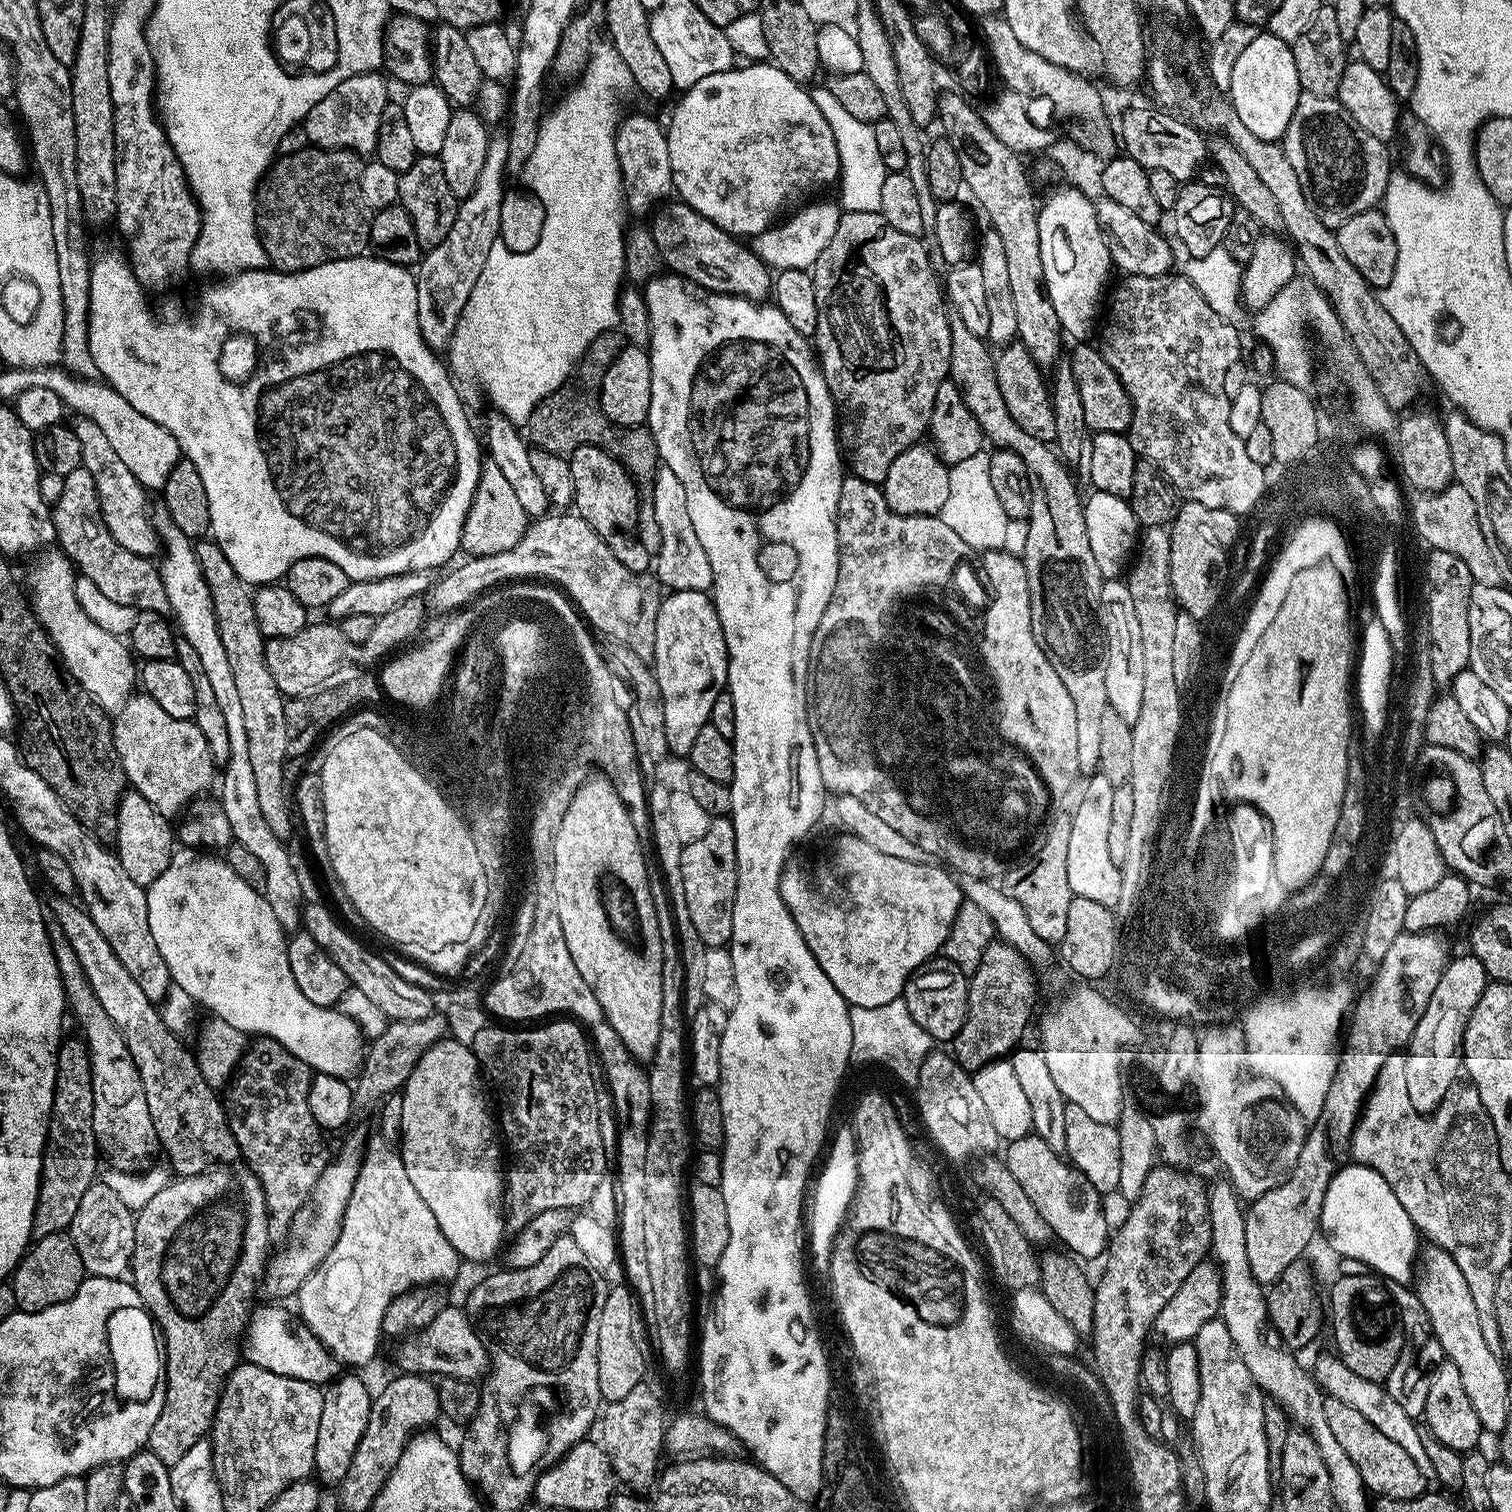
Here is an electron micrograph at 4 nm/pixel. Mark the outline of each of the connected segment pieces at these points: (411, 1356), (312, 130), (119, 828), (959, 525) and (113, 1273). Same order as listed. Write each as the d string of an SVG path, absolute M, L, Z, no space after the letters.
M460 1306L443 1308L424 1328L419 1329L399 1341L396 1356L405 1373L423 1374L429 1378L452 1376L459 1381L479 1381L487 1373L488 1351L476 1333L476 1328L468 1318L468 1313Z
M375 71L363 72L361 76L352 76L339 84L326 98L322 98L322 102L318 102L318 106L314 106L314 110L310 110L307 119L302 122L302 129L312 139L309 141L325 150L375 153L378 122L382 118L382 110L390 103L387 83L389 81Z
M128 790L120 797L120 803L114 813L115 851L120 857L122 866L126 866L126 874L130 874L130 878L134 878L134 882L142 886L153 884L168 869L168 863L172 861L174 855L174 847L172 848L174 832L168 829L163 814L156 812L156 808L157 805L145 798L141 792Z
M981 450L962 462L951 465L950 474L950 495L946 497L946 506L938 513L943 527L955 530L966 542L969 549L980 548L981 553L1003 549L1005 541L1006 524L1008 515L1002 510L998 503L998 497L994 495L994 486L990 482L989 453Z
M99 1182L91 1184L86 1194L82 1194L78 1214L74 1214L74 1222L70 1225L70 1235L74 1246L78 1246L85 1273L98 1278L121 1279L132 1263L135 1229L134 1212L127 1208L117 1194Z

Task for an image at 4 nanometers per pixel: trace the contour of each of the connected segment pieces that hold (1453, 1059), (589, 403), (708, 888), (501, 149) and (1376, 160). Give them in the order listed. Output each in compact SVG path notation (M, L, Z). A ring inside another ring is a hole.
M1465 954L1457 958L1449 959L1446 970L1442 978L1438 978L1438 987L1434 994L1430 994L1430 1006L1426 1006L1426 1014L1418 1022L1414 1030L1412 1039L1406 1045L1406 1094L1410 1094L1410 1102L1414 1110L1422 1113L1430 1113L1435 1110L1446 1098L1446 1090L1450 1090L1453 1084L1457 1083L1458 1077L1462 1072L1462 1049L1464 1047L1464 1027L1468 1024L1470 1014L1474 1014L1474 1006L1478 998L1482 998L1485 988L1490 983L1488 972L1478 962L1478 958L1471 954Z
M587 349L584 359L574 372L574 380L580 383L581 388L574 388L572 384L564 385L537 404L524 426L525 430L528 430L527 439L533 447L567 457L584 444L601 447L604 452L608 452L608 444L656 444L649 427L619 429L606 418L601 409L601 382L614 357L616 356L613 352L591 352Z
M728 816L713 818L706 834L702 834L702 838L684 845L681 870L686 907L689 910L690 922L698 932L699 940L708 948L725 947L732 938L732 911L736 901L736 835Z
M489 135L486 163L482 165L482 174L478 174L478 186L474 186L473 192L465 200L459 201L450 234L446 234L438 246L427 249L415 269L418 326L422 338L433 350L447 349L452 341L458 318L476 290L482 266L486 266L490 246L501 239L500 219L504 216L504 180L508 176L509 158L510 142L507 135Z
M1301 92L1294 118L1284 131L1282 147L1290 166L1294 166L1294 174L1298 174L1302 194L1306 194L1314 214L1328 228L1335 230L1346 218L1377 207L1389 191L1389 145L1374 138L1374 134L1366 134L1333 97Z

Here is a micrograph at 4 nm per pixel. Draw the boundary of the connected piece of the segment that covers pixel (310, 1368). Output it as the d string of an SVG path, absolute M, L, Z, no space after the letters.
M268 1302L265 1308L257 1307L248 1318L248 1326L242 1337L242 1356L249 1364L257 1364L274 1374L305 1380L324 1386L337 1375L337 1361L324 1343L308 1329L299 1315L287 1312L276 1302Z

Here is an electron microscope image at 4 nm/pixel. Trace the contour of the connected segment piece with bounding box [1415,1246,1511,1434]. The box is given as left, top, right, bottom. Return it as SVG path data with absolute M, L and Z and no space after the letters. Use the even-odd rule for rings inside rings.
M1428 1246L1418 1256L1418 1283L1416 1292L1420 1295L1420 1304L1428 1315L1428 1324L1440 1343L1439 1351L1454 1366L1458 1366L1458 1374L1462 1374L1462 1386L1466 1386L1466 1394L1474 1405L1474 1414L1478 1414L1478 1422L1485 1433L1498 1434L1506 1426L1506 1410L1511 1407L1506 1399L1506 1386L1510 1376L1504 1373L1500 1365L1501 1357L1486 1346L1482 1338L1482 1326L1478 1326L1478 1310L1474 1307L1474 1298L1466 1287L1466 1278L1462 1278L1462 1270L1450 1258L1450 1254L1441 1248Z

